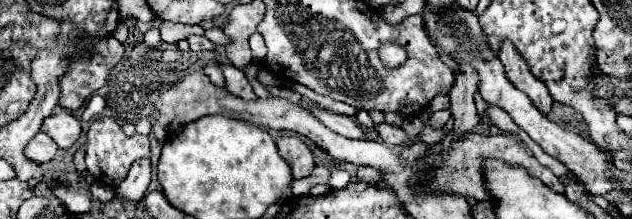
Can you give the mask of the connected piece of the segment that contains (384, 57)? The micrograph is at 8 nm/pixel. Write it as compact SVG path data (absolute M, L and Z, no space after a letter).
M383 42L379 44L379 60L381 64L387 68L387 70L393 70L393 68L399 68L405 64L407 60L407 50L397 44L397 42Z

